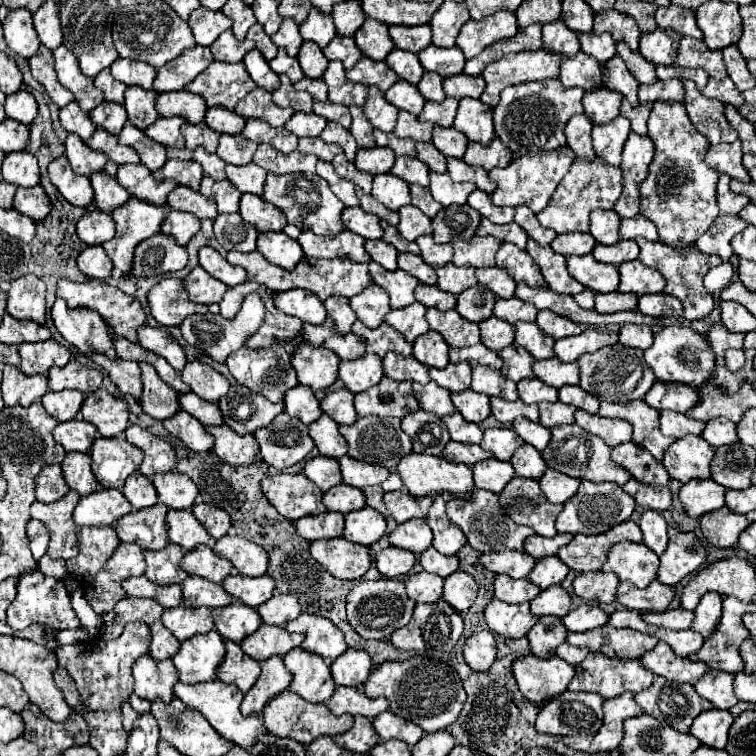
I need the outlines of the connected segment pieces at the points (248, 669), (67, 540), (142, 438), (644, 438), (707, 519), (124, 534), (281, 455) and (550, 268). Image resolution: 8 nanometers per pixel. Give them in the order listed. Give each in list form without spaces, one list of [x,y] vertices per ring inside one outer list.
[[[226,641],[226,657],[218,669],[218,679],[224,683],[234,683],[242,693],[252,689],[260,677],[260,663],[248,659],[242,647],[234,641]]]
[[[68,491],[56,503],[40,503],[34,501],[30,515],[40,519],[50,529],[50,545],[48,555],[52,559],[72,559],[78,555],[78,539],[76,525],[72,521],[72,511],[78,505],[80,495],[76,491]]]
[[[130,425],[124,431],[124,435],[132,445],[136,445],[144,451],[144,463],[140,465],[142,475],[152,477],[156,473],[168,473],[174,469],[176,453],[164,439],[152,435],[150,431],[146,431],[138,425]]]
[[[632,401],[632,403],[600,403],[600,417],[620,417],[626,419],[634,427],[636,445],[648,449],[656,461],[662,461],[664,451],[676,441],[672,437],[664,437],[658,425],[658,411],[652,409],[646,401]]]
[[[722,507],[718,511],[706,513],[700,519],[700,529],[704,537],[716,545],[716,547],[734,547],[740,533],[748,527],[750,523],[746,521],[744,515],[732,513],[728,507]]]
[[[156,503],[148,509],[132,511],[124,517],[120,517],[112,527],[122,543],[136,543],[142,549],[160,551],[164,545],[168,545],[166,535],[166,507]]]
[[[282,413],[268,427],[256,431],[254,437],[260,445],[260,457],[276,469],[284,469],[306,459],[314,449],[308,427],[288,413]]]
[[[528,239],[526,247],[528,255],[534,259],[534,263],[540,267],[540,273],[544,275],[548,287],[560,295],[576,295],[584,287],[568,273],[566,269],[566,257],[554,253],[550,247],[540,247],[534,239]]]

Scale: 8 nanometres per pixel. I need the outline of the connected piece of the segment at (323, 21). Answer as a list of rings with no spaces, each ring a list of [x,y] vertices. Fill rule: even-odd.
[[[312,9],[308,19],[300,25],[300,35],[304,41],[314,41],[324,49],[324,45],[330,43],[330,39],[334,39],[334,35],[336,35],[332,17],[320,15],[320,11]]]

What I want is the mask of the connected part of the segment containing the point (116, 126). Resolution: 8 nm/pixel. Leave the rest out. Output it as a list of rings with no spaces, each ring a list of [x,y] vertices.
[[[100,103],[92,113],[90,113],[90,119],[94,121],[94,125],[100,125],[104,127],[108,133],[112,135],[118,135],[126,123],[126,115],[124,115],[124,107],[118,105],[118,103]]]

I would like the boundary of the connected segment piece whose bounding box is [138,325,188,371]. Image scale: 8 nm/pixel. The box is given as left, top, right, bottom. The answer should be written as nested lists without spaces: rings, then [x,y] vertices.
[[[144,325],[138,331],[138,345],[164,357],[176,371],[182,371],[184,365],[188,363],[184,349],[178,345],[178,341],[174,337],[168,337],[162,329],[154,329],[154,327]]]

